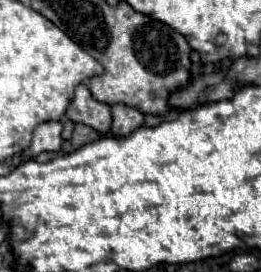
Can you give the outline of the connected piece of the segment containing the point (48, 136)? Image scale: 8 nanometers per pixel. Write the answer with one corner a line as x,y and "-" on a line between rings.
47,121
47,123
41,123
35,133
33,133
33,141
31,141
31,153
33,155
39,155
43,151
61,151
61,131
63,131
63,125
61,121

